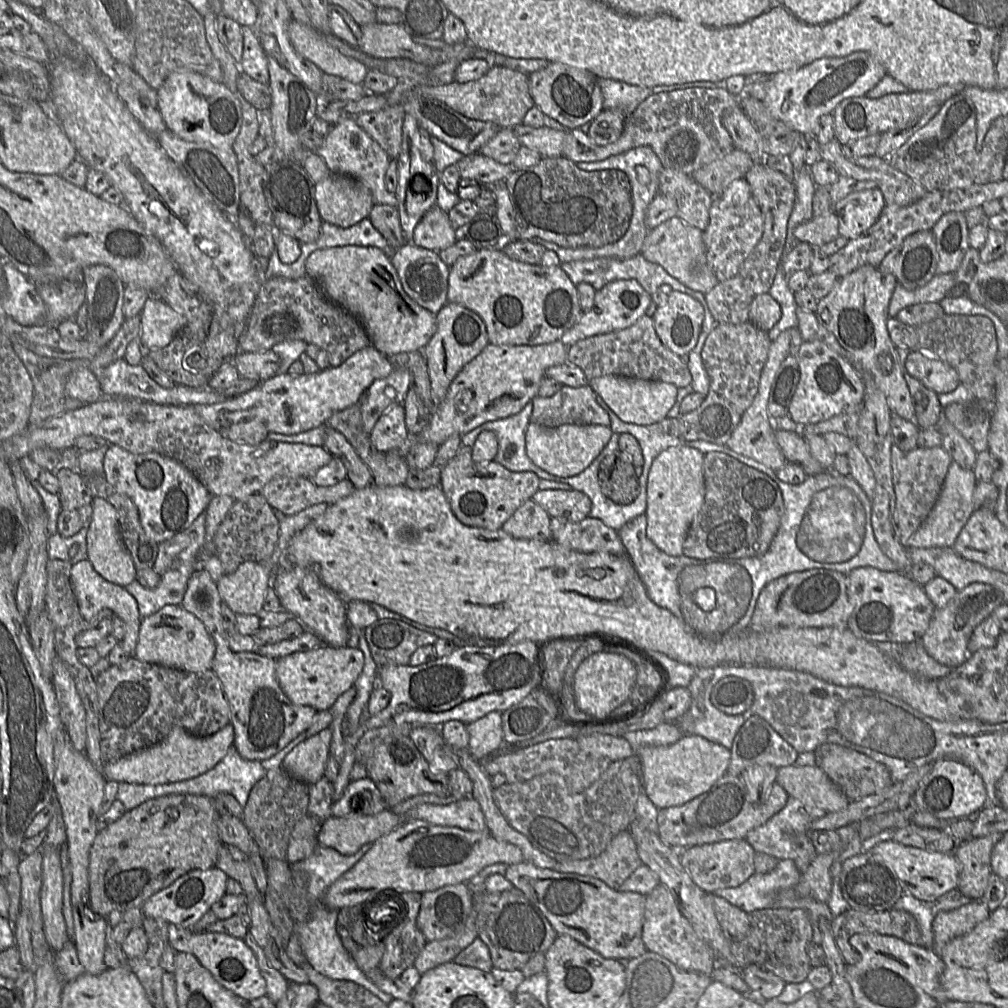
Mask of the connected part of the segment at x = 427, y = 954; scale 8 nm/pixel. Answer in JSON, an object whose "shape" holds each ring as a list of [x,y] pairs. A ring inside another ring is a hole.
{"shape":[[[474,895],[474,910],[470,914],[464,928],[453,937],[427,942],[424,949],[420,952],[420,954],[416,958],[413,967],[415,967],[417,971],[422,975],[439,965],[448,962],[453,962],[454,958],[462,950],[468,947],[476,938],[477,938],[477,926],[476,926],[475,895]]]}

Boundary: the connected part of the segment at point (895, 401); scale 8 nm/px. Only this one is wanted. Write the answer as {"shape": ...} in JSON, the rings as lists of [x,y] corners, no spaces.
{"shape":[[[864,265],[837,280],[831,291],[818,300],[815,314],[819,322],[834,334],[840,346],[865,383],[865,395],[875,389],[884,392],[892,414],[916,424],[914,403],[900,366],[897,347],[888,330],[889,302],[895,286],[893,274]]]}

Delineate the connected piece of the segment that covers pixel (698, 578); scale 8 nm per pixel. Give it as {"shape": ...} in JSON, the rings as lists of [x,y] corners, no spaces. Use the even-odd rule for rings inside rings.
{"shape":[[[596,394],[597,403],[608,413],[610,417],[610,425],[613,434],[595,460],[580,474],[574,477],[558,477],[554,476],[543,469],[536,466],[527,456],[525,450],[525,432],[530,423],[530,416],[533,408],[532,402],[528,402],[524,408],[517,414],[510,417],[489,421],[481,424],[467,434],[461,436],[462,446],[473,447],[478,435],[482,431],[492,431],[498,441],[498,452],[494,461],[499,463],[512,472],[533,472],[540,479],[568,484],[572,489],[586,494],[591,502],[592,508],[589,517],[601,520],[606,526],[618,531],[620,539],[625,547],[627,556],[632,561],[636,571],[638,572],[649,598],[659,607],[667,609],[674,614],[678,620],[692,633],[710,639],[717,639],[729,633],[735,633],[746,630],[750,627],[751,618],[757,603],[757,599],[762,589],[771,581],[784,575],[802,572],[811,569],[829,569],[835,570],[843,574],[848,574],[853,569],[859,567],[873,567],[878,570],[887,572],[897,572],[897,565],[888,558],[880,549],[872,529],[871,524],[871,499],[866,495],[860,485],[850,476],[844,476],[834,473],[833,471],[824,471],[820,474],[807,476],[805,481],[799,485],[792,485],[784,482],[777,482],[782,493],[784,502],[784,514],[777,533],[775,534],[771,545],[766,553],[759,557],[751,558],[711,558],[699,560],[689,558],[684,555],[673,557],[661,551],[647,536],[647,520],[645,511],[647,508],[647,478],[653,460],[664,450],[669,447],[686,446],[699,450],[703,454],[709,452],[720,452],[727,454],[738,461],[755,468],[775,479],[777,471],[766,467],[762,463],[739,454],[727,445],[718,445],[703,440],[685,440],[681,436],[672,437],[662,432],[659,423],[649,425],[637,425],[626,423],[620,420],[614,414],[608,405]],[[628,433],[634,436],[641,448],[644,464],[642,473],[639,476],[640,491],[634,502],[629,505],[618,505],[607,498],[601,491],[598,482],[598,471],[602,460],[609,454],[618,450],[618,440],[620,434]],[[510,445],[515,445],[516,452],[514,455],[506,459],[504,454]]]}

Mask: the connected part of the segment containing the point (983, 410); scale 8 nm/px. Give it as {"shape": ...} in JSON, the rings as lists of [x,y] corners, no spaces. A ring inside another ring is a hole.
{"shape":[[[972,400],[951,403],[942,409],[943,416],[955,426],[977,453],[988,449],[990,415],[994,402]]]}

